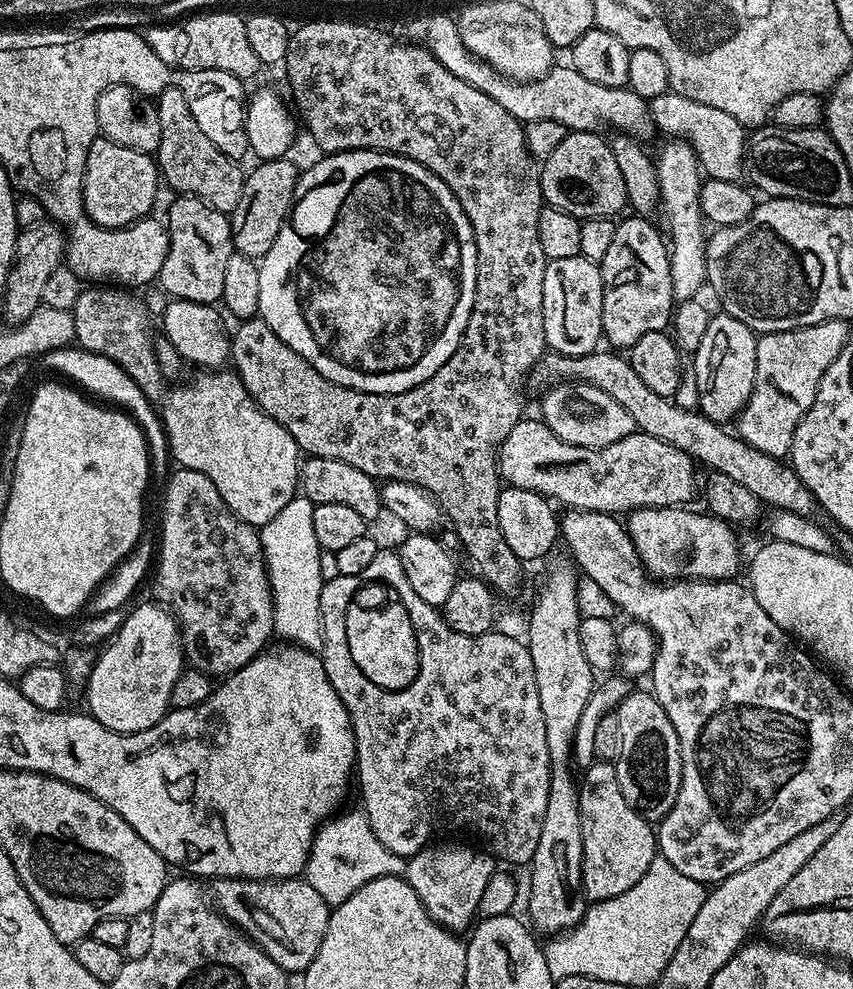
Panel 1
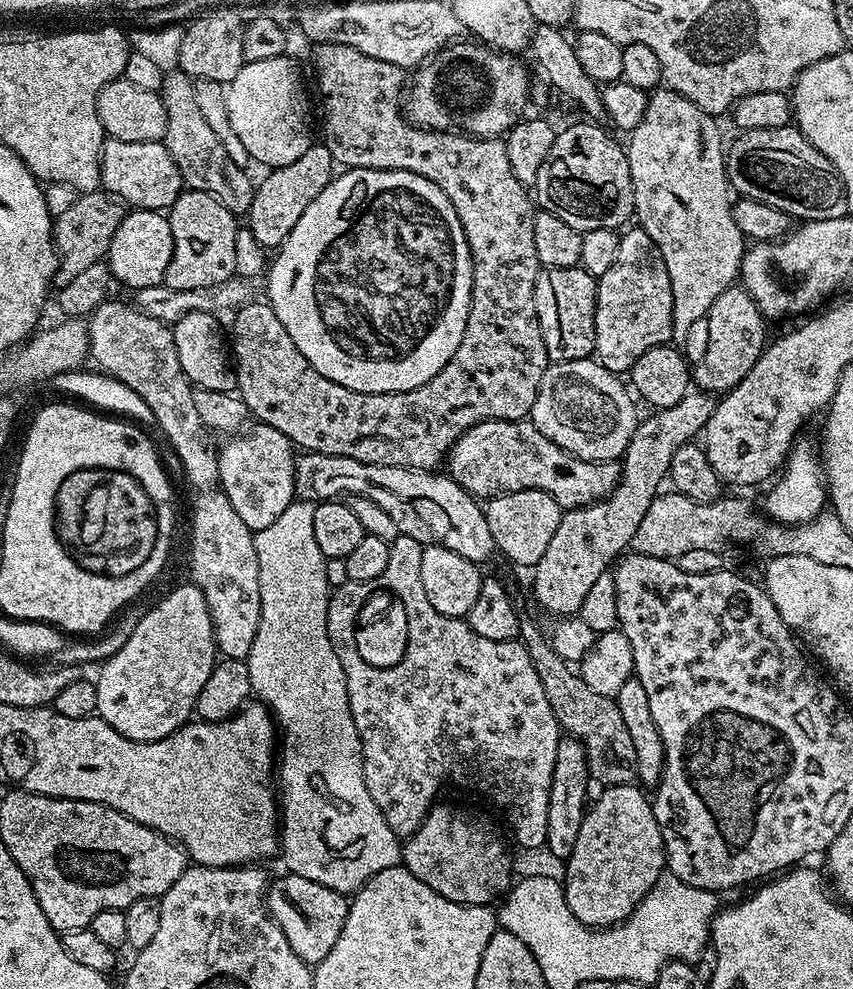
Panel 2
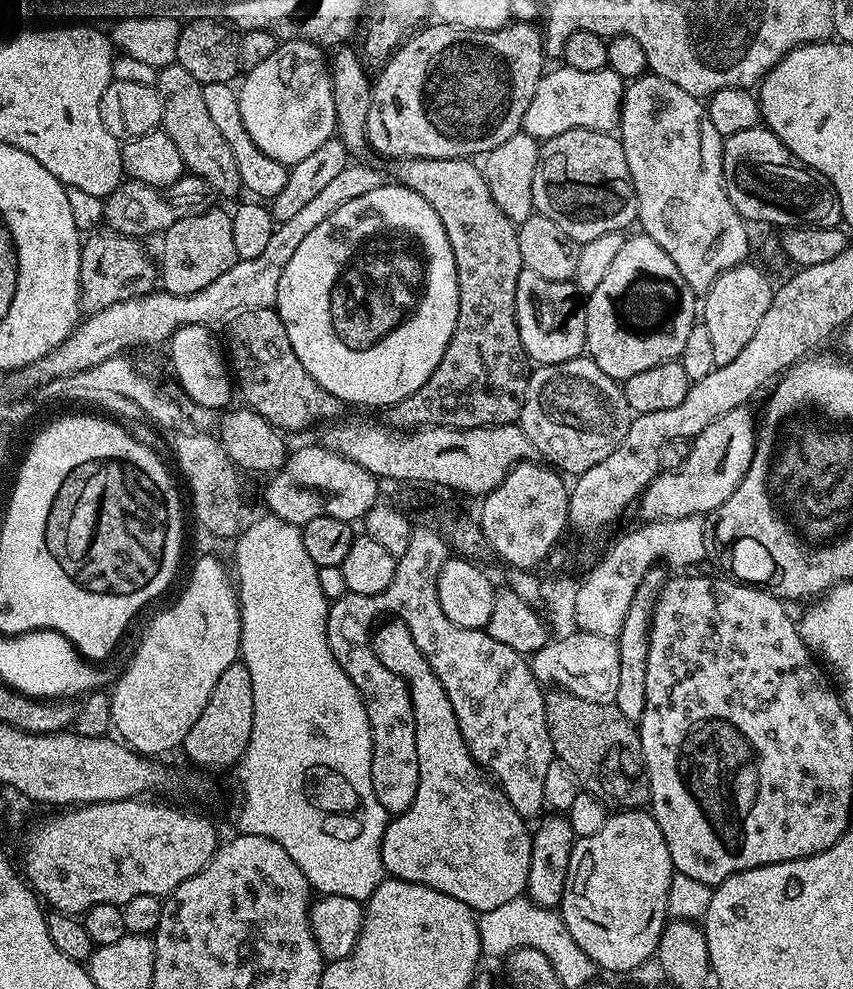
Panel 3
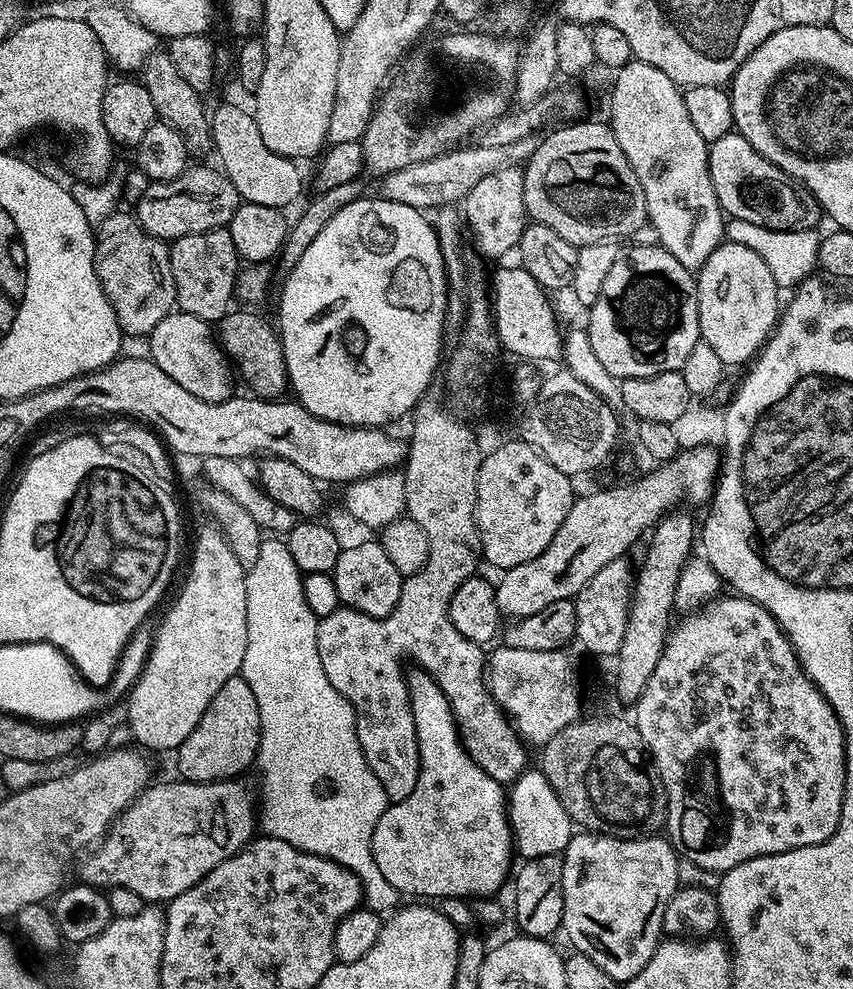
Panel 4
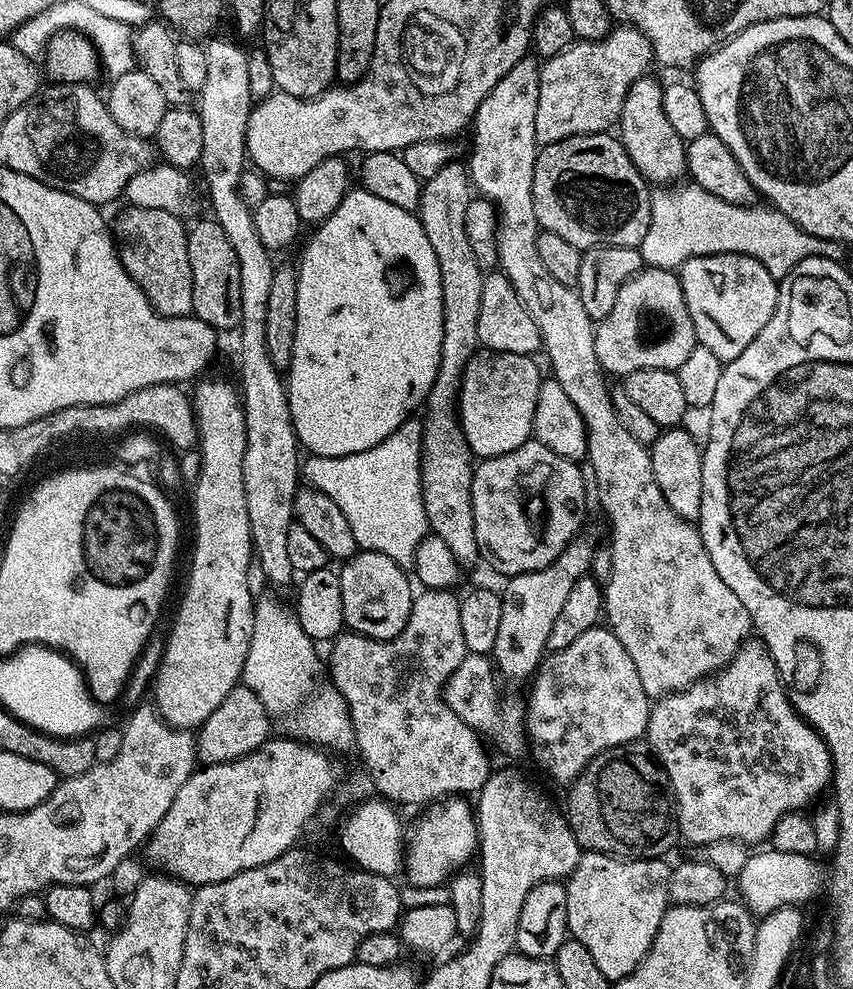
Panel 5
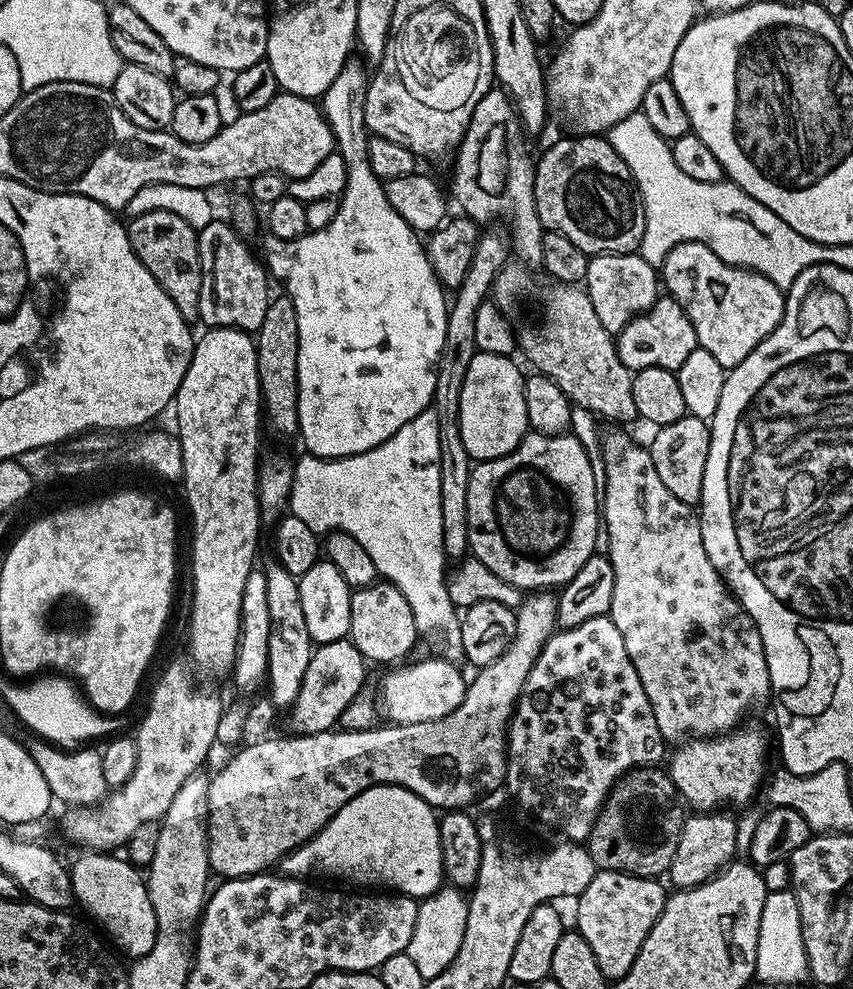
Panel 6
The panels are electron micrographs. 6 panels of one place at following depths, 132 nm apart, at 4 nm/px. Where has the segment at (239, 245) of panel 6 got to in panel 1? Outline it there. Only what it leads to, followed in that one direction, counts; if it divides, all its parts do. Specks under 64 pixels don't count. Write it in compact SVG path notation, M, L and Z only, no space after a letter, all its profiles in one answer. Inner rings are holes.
M183 194L168 208L168 252L158 277L169 297L215 305L223 297L226 286L226 262L230 262L232 222L225 213L214 210L196 196Z

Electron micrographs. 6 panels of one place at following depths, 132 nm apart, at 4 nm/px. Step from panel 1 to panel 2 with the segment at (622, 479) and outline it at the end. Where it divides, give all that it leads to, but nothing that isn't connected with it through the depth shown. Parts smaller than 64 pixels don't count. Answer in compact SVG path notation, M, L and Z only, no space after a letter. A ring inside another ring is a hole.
M531 419L522 420L487 420L476 424L470 430L466 430L454 442L452 451L446 457L446 472L458 486L462 486L477 498L491 498L510 494L518 490L542 490L558 502L561 510L584 508L595 500L614 491L620 483L620 464L615 460L583 460L572 456L566 450L554 446L550 438L546 438L536 427Z

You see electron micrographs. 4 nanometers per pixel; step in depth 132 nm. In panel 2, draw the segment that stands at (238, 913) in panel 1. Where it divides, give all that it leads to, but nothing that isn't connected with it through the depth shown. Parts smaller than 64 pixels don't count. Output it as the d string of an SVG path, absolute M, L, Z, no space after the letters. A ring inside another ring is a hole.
M283 875L269 883L266 893L268 914L286 936L286 942L290 942L290 950L294 950L302 962L315 966L330 954L334 942L338 942L338 934L342 934L342 926L346 926L349 897L330 890L330 886L318 886L318 882L310 882L310 878Z

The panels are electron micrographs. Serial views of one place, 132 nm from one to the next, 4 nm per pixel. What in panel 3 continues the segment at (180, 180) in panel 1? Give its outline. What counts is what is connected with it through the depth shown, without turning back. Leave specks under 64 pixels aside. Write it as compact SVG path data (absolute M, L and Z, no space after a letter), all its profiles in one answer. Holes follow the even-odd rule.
M178 63L159 69L155 76L154 87L164 100L160 119L162 130L174 141L178 154L182 154L185 169L191 175L202 178L202 182L206 182L206 186L210 186L217 197L241 194L238 165L233 151L226 139L222 138L221 131L214 126L214 121L205 107L205 99L202 98L204 85L199 84L194 74L189 74Z

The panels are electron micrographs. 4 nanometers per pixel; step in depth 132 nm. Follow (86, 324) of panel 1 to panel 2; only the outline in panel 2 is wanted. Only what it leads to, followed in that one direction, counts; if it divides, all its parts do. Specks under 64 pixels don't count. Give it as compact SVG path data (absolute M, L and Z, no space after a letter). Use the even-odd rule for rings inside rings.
M109 298L104 301L104 303L99 304L98 307L92 311L91 316L87 317L86 320L88 326L88 351L90 353L91 363L96 363L95 366L101 373L104 373L107 376L112 376L118 380L118 382L125 383L131 390L134 390L135 394L138 394L140 398L144 402L146 402L147 406L150 406L150 411L154 414L154 418L156 419L155 427L157 429L161 428L164 431L164 436L166 439L167 447L172 448L177 452L178 458L181 460L181 464L184 467L184 474L187 480L187 483L193 484L193 489L196 490L208 490L213 487L219 481L220 475L218 474L218 462L216 461L216 453L217 449L215 447L211 448L208 445L208 439L210 439L209 433L206 431L204 427L204 423L202 422L202 418L198 418L198 409L194 406L194 394L192 393L192 389L194 385L191 384L190 381L186 378L186 374L182 370L182 362L178 362L178 350L176 349L176 333L173 331L169 325L162 323L158 318L154 318L150 314L146 314L143 312L141 308L137 308L135 303L128 302L128 304L123 304L120 300L115 300L115 298Z

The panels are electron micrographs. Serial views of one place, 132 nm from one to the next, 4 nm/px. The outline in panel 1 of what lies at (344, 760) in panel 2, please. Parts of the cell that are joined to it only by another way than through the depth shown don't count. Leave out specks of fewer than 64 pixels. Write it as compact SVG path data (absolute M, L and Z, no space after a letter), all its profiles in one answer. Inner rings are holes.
M296 500L286 502L282 510L268 524L259 529L264 546L264 560L268 563L268 581L272 584L274 610L274 632L281 641L299 644L301 648L319 650L324 645L324 631L320 621L320 599L322 598L322 566L314 526L311 522L300 524L296 513ZM363 811L346 812L321 824L308 855L307 882L318 890L318 894L322 894L330 906L346 902L350 894L362 890L362 886L366 886L366 882L374 882L374 878L403 876L406 867L405 857L386 850L386 846L374 838L374 830L370 830L370 822L364 817Z

